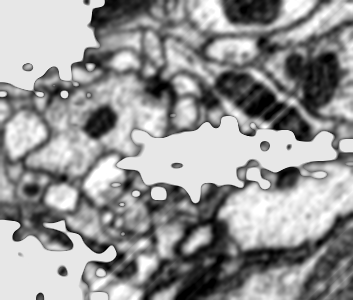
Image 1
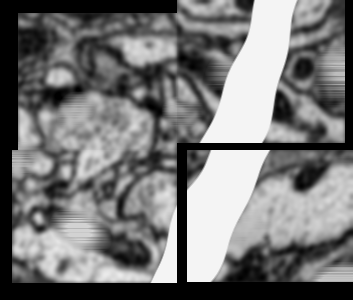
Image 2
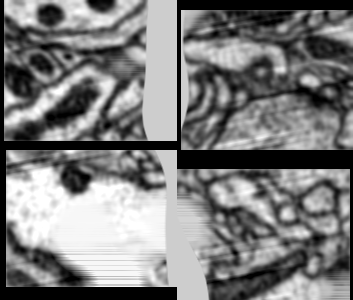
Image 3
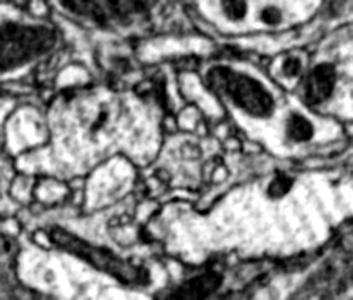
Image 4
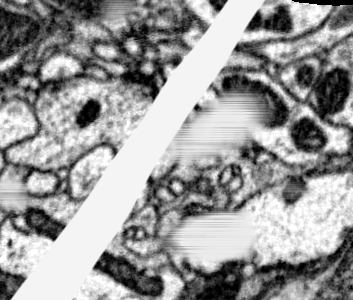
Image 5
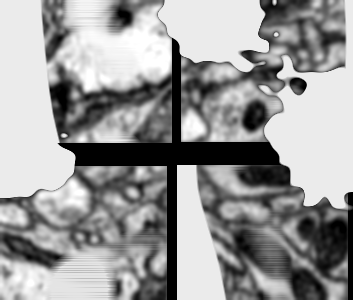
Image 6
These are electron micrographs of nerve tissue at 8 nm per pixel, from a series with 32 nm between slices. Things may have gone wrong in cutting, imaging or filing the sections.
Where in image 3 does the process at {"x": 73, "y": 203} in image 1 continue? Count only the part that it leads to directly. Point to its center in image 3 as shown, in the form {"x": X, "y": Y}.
{"x": 320, "y": 200}

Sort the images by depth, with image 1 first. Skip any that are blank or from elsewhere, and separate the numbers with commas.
1, 6, 5, 4, 2, 3

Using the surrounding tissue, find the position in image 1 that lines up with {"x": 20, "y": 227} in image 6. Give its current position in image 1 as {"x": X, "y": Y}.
{"x": 61, "y": 208}

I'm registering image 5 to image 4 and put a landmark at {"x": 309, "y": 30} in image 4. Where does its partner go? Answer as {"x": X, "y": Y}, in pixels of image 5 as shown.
{"x": 320, "y": 38}

